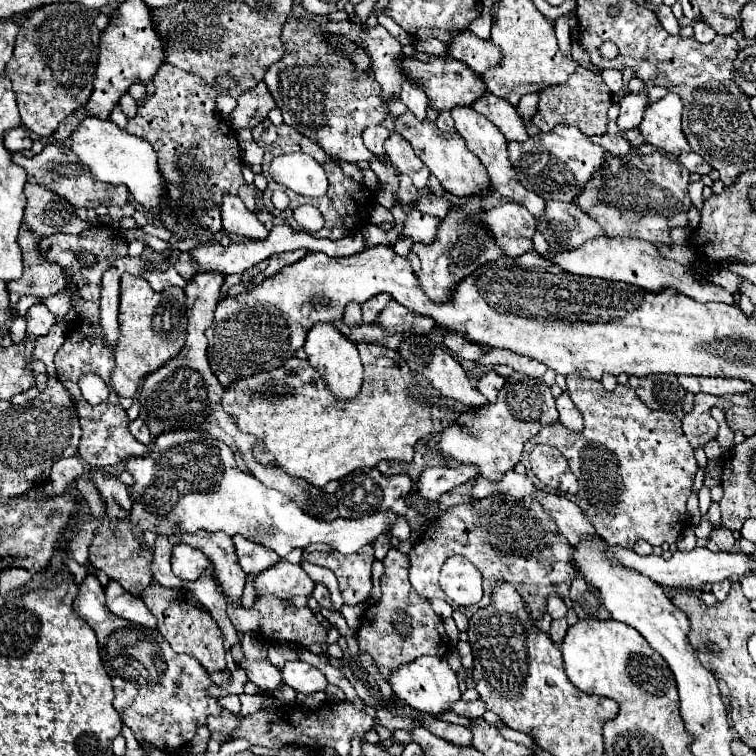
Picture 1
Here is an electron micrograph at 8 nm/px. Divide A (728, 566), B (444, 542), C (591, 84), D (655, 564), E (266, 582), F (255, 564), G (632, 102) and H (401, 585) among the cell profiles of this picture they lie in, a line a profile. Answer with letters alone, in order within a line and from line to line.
A D
B
C
E
F
G
H

